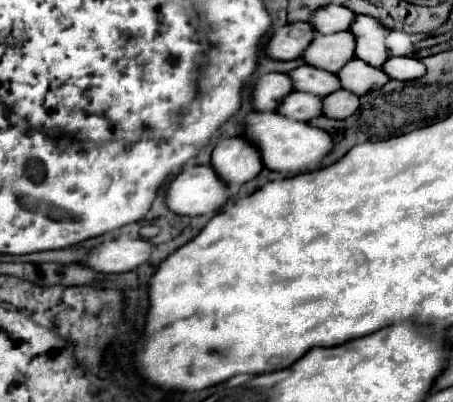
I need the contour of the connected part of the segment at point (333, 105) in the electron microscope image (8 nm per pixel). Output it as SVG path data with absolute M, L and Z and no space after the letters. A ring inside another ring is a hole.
M336 90L336 94L330 94L324 98L324 116L344 120L352 116L360 106L360 98L348 90Z

